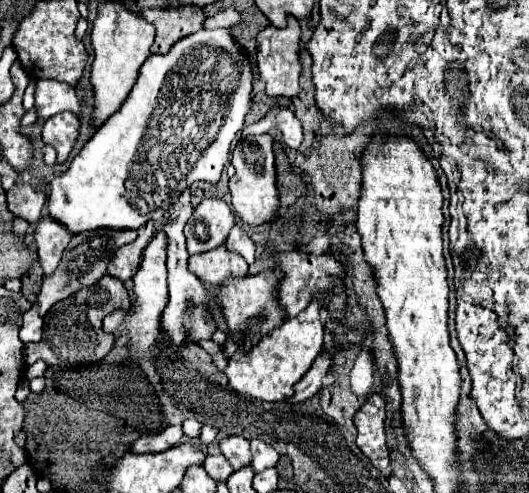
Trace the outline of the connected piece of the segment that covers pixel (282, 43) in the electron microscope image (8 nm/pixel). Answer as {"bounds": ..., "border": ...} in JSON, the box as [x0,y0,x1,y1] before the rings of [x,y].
{"bounds":[258,16,302,98],"border":[[[294,16],[288,18],[288,26],[284,30],[274,28],[274,26],[266,26],[258,34],[258,70],[260,70],[260,80],[264,82],[268,96],[294,98],[300,92],[300,74],[302,74],[300,24]]]}

